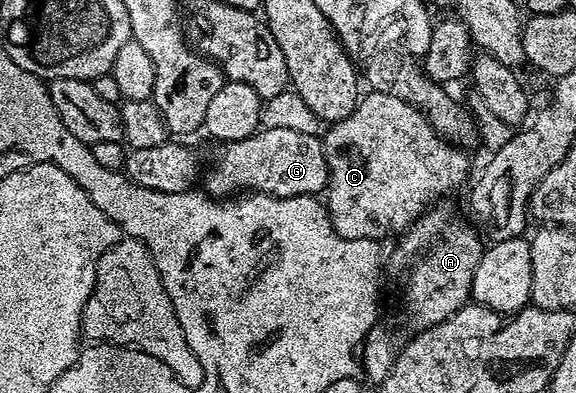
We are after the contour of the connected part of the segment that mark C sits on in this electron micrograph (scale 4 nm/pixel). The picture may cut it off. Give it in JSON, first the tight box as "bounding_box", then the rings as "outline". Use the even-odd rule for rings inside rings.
{"bounding_box":[323,91,469,242],"outline":[[[370,91],[369,96],[362,95],[357,101],[357,109],[354,110],[347,118],[336,121],[332,125],[333,128],[329,133],[326,131],[323,136],[323,143],[325,145],[325,156],[329,160],[329,183],[327,191],[323,196],[323,203],[329,210],[329,217],[331,218],[331,226],[343,238],[348,240],[376,240],[378,242],[384,241],[384,236],[389,236],[392,232],[396,234],[404,233],[409,225],[415,223],[422,214],[424,214],[430,206],[436,205],[440,196],[449,196],[465,179],[469,176],[469,160],[460,152],[462,150],[456,143],[442,137],[437,133],[431,122],[420,109],[416,106],[403,102],[403,98],[395,98],[391,94],[383,94],[382,92]],[[397,131],[401,135],[401,141],[397,144],[397,149],[392,152],[389,149],[389,132]],[[417,143],[418,152],[412,148],[411,145]]]}

